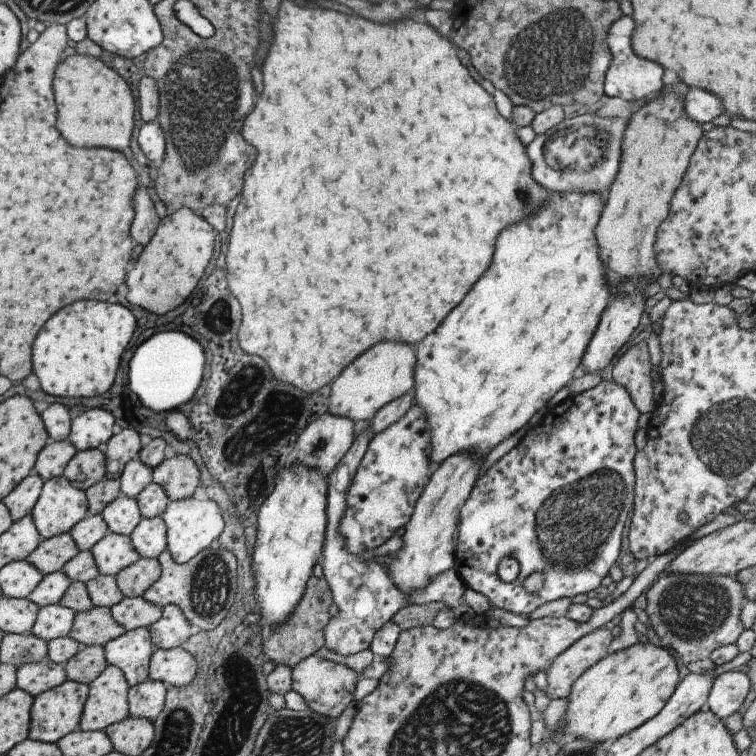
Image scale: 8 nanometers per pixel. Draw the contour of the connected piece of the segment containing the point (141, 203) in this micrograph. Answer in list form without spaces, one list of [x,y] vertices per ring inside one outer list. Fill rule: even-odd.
[[[138,167],[138,186],[136,187],[135,196],[133,196],[133,212],[135,212],[135,218],[133,218],[133,224],[131,224],[131,238],[145,246],[151,235],[155,232],[158,222],[160,221],[155,210],[153,209],[153,203],[147,196],[145,183],[142,181],[144,176],[143,168]]]

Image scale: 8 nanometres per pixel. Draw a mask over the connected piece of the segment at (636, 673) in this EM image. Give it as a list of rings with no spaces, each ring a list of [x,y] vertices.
[[[652,638],[645,641],[645,643],[637,641],[631,646],[609,653],[599,662],[585,670],[573,682],[567,696],[569,699],[567,708],[563,715],[566,737],[581,737],[589,742],[600,742],[608,745],[618,736],[641,726],[643,722],[654,717],[673,694],[682,677],[682,673],[682,668],[678,666],[672,651],[667,650]]]

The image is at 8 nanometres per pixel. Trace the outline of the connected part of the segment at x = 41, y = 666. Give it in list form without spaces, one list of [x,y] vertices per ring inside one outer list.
[[[47,656],[39,662],[22,664],[16,668],[16,687],[32,698],[66,679],[63,666],[51,662]]]

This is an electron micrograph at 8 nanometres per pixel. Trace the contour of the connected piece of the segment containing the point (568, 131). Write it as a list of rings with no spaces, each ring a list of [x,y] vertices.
[[[589,112],[563,119],[553,128],[535,135],[524,146],[530,162],[531,178],[547,191],[556,193],[595,191],[607,194],[618,169],[625,125],[625,119],[609,120]]]

